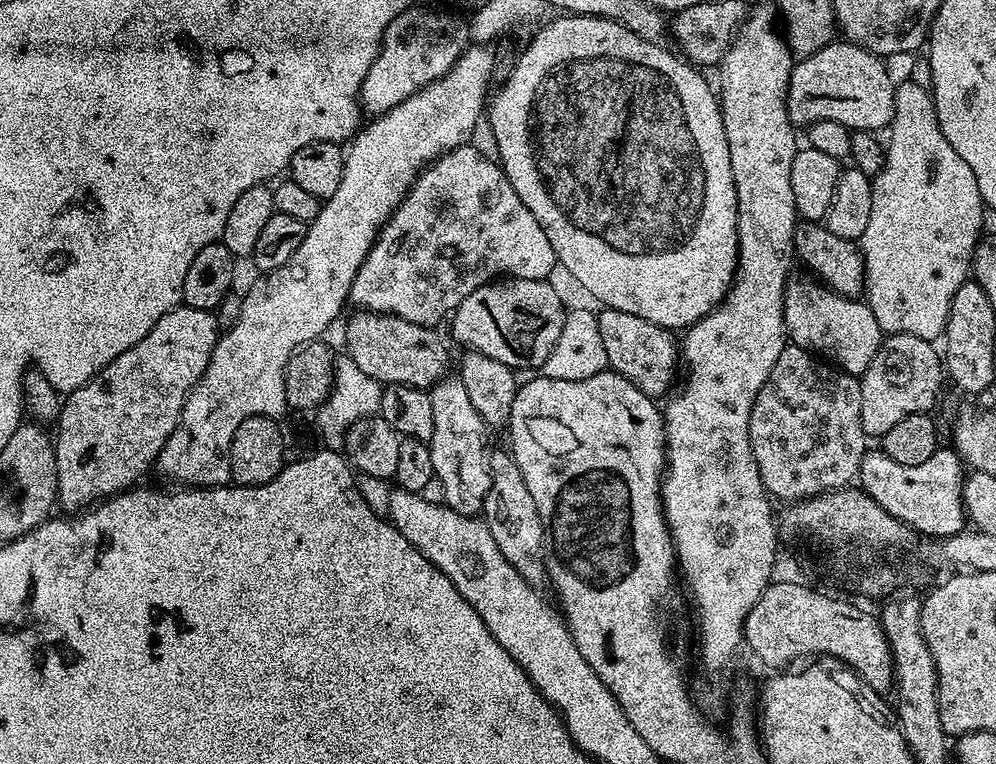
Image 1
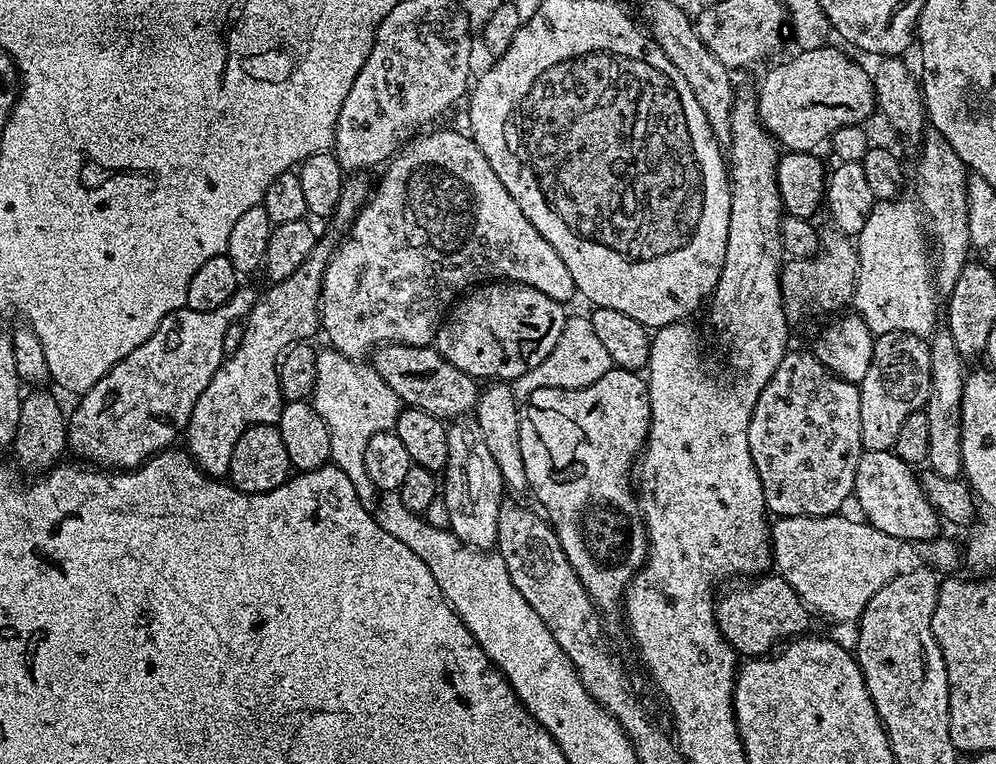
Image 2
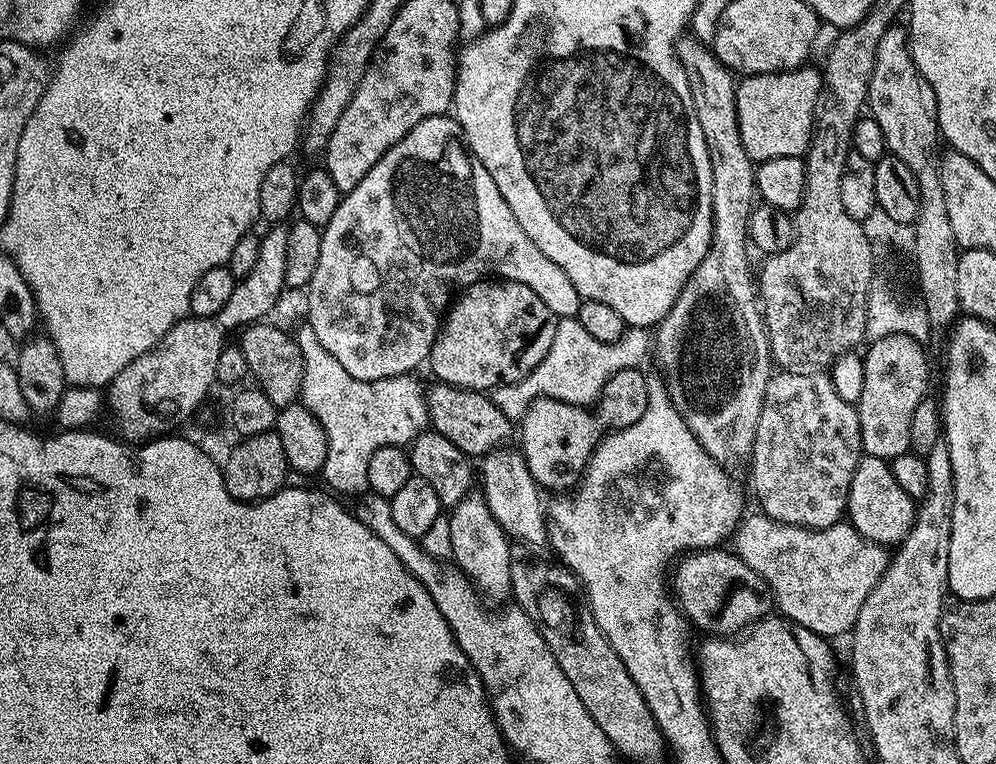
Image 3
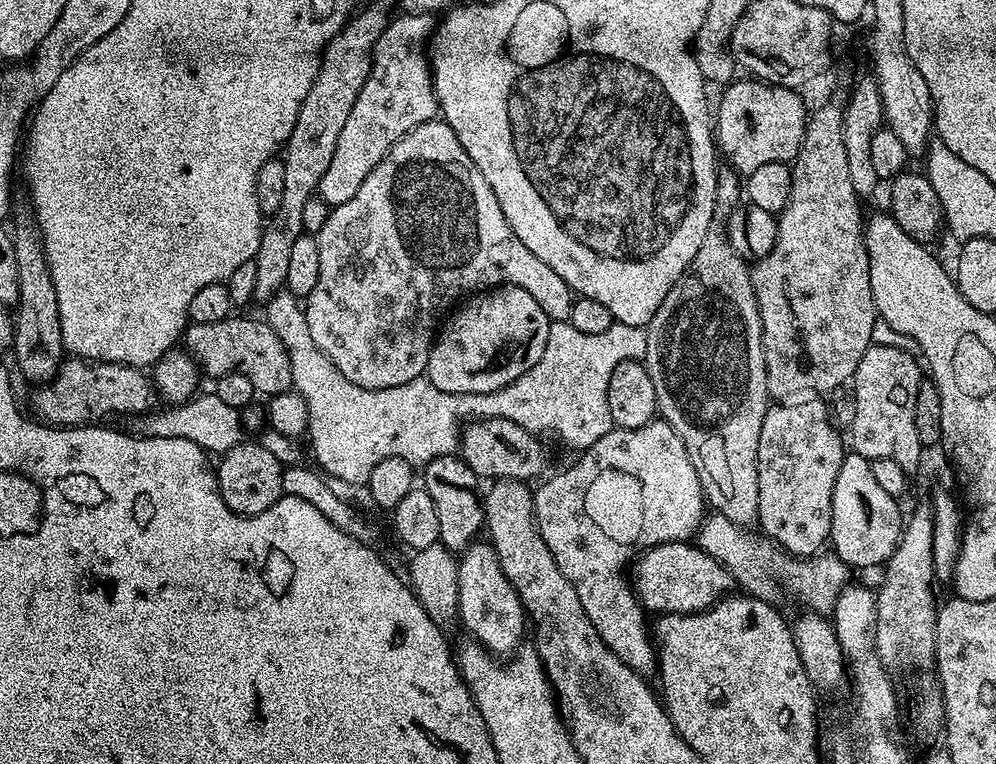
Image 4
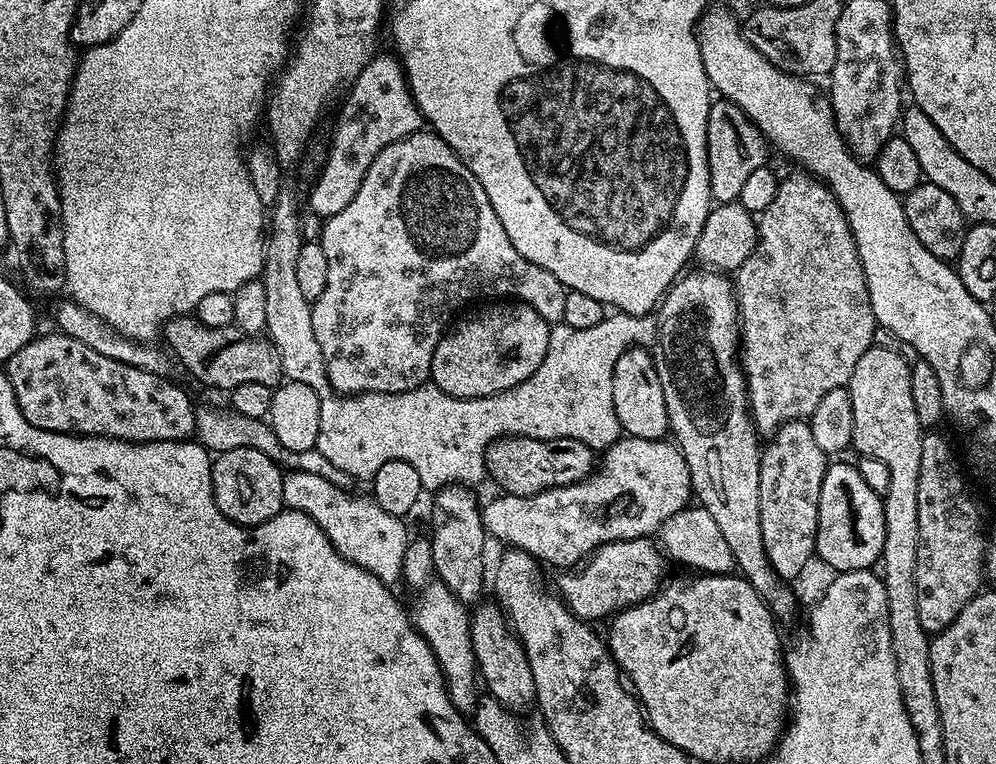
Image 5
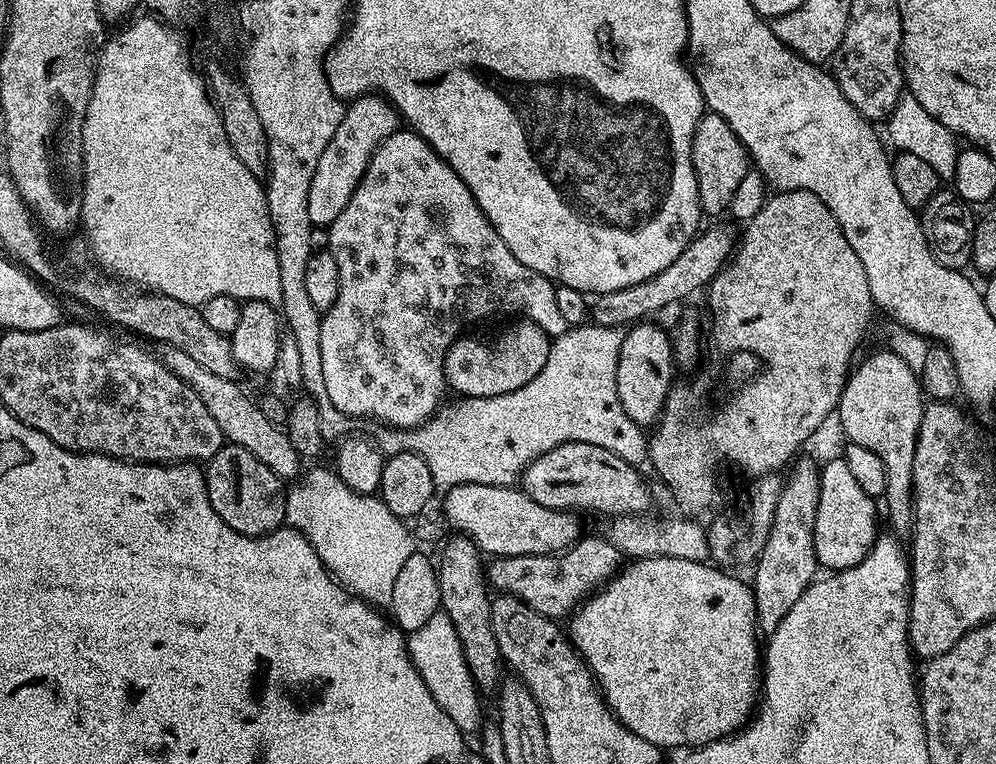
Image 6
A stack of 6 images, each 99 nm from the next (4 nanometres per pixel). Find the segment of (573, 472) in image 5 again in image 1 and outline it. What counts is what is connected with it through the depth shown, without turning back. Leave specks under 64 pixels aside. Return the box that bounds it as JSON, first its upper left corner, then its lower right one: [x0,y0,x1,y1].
[344,310,449,389]

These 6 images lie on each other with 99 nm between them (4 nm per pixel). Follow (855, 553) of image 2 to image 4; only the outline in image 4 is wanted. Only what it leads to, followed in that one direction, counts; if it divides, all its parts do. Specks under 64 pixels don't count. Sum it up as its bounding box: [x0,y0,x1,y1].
[694,514,849,614]

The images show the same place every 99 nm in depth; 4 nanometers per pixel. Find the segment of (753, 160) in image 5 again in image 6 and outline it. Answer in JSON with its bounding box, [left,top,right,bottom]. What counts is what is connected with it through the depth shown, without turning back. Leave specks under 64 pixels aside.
[692,111,750,217]

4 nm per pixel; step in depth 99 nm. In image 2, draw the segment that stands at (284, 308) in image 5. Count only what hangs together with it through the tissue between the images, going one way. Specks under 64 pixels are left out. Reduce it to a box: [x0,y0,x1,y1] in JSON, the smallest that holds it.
[310,315,614,506]

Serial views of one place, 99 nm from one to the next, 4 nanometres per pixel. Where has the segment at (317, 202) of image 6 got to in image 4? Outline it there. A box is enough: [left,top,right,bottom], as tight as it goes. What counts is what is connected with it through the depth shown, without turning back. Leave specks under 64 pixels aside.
[318,12,438,206]

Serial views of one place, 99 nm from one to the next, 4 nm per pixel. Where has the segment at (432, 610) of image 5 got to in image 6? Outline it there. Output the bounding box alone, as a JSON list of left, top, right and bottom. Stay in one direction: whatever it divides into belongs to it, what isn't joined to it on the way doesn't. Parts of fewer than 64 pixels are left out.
[407,611,482,734]

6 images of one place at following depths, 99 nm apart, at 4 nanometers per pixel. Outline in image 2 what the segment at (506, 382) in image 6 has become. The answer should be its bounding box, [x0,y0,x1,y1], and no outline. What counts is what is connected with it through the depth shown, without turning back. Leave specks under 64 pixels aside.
[434,282,564,382]

